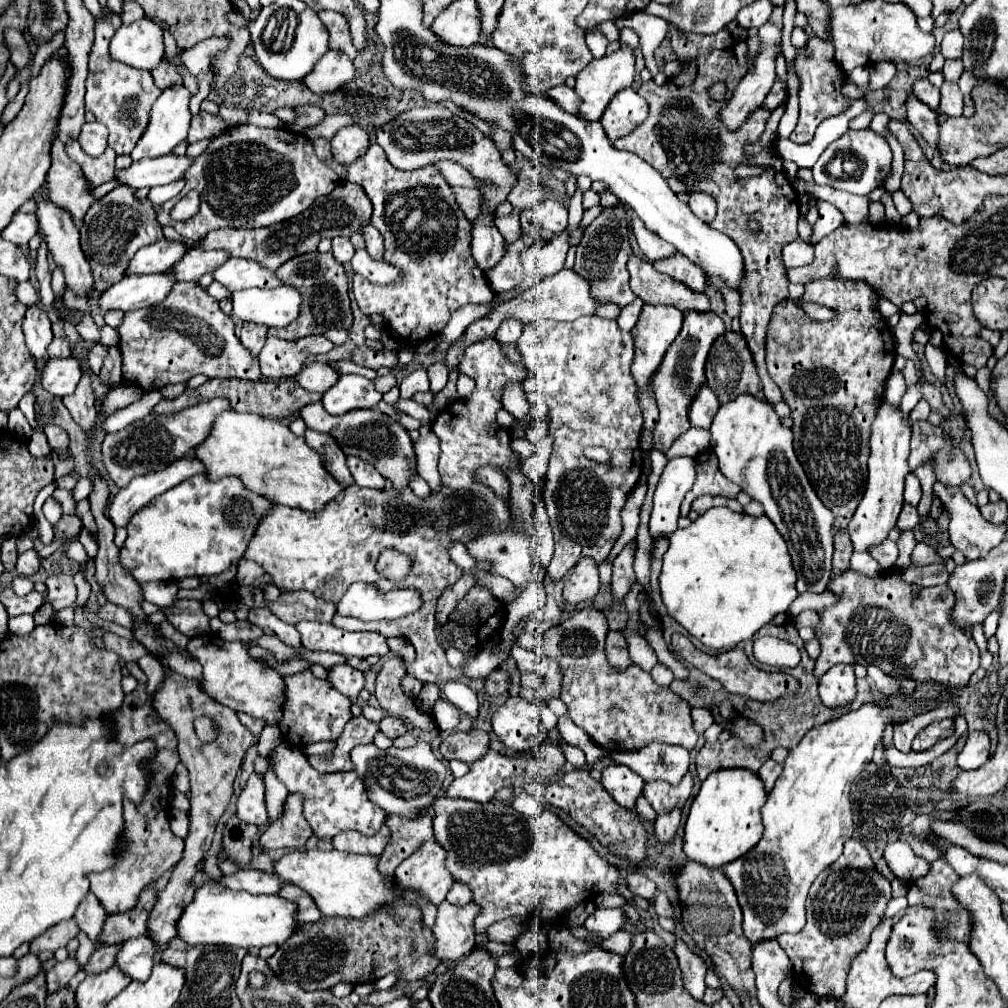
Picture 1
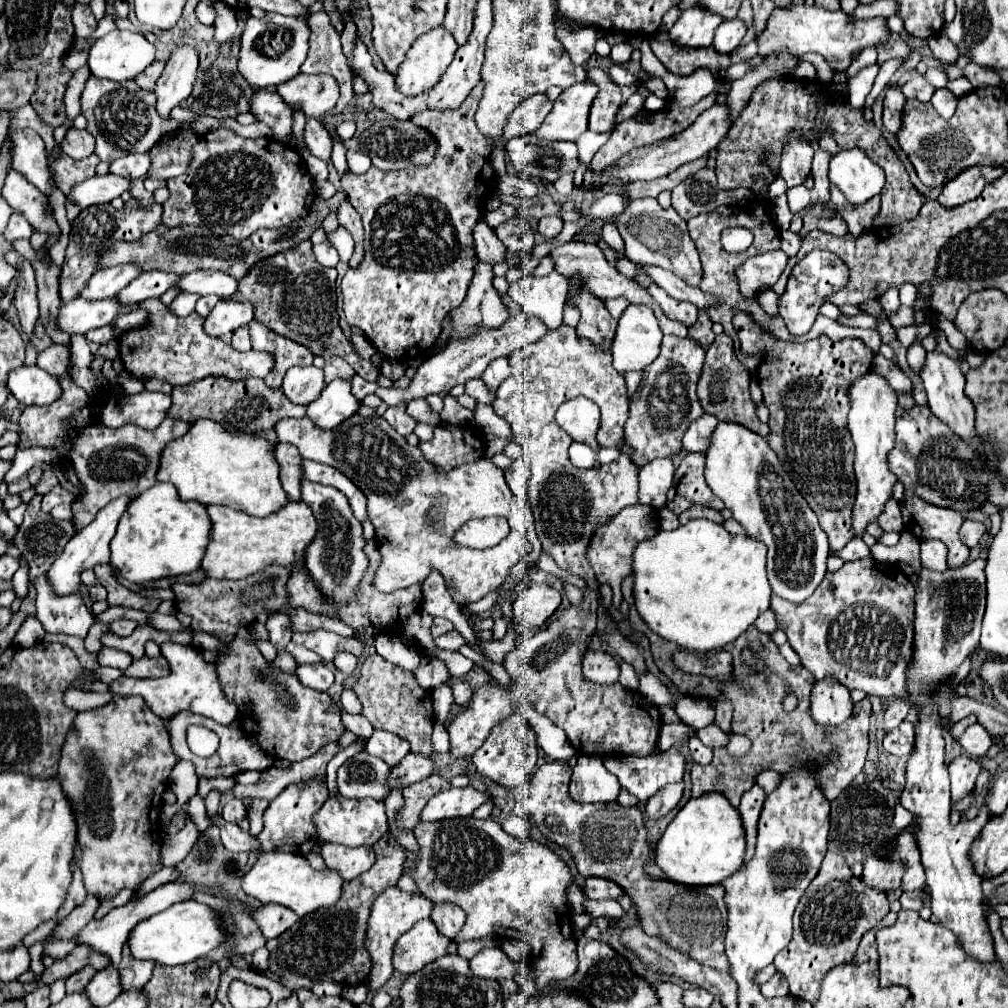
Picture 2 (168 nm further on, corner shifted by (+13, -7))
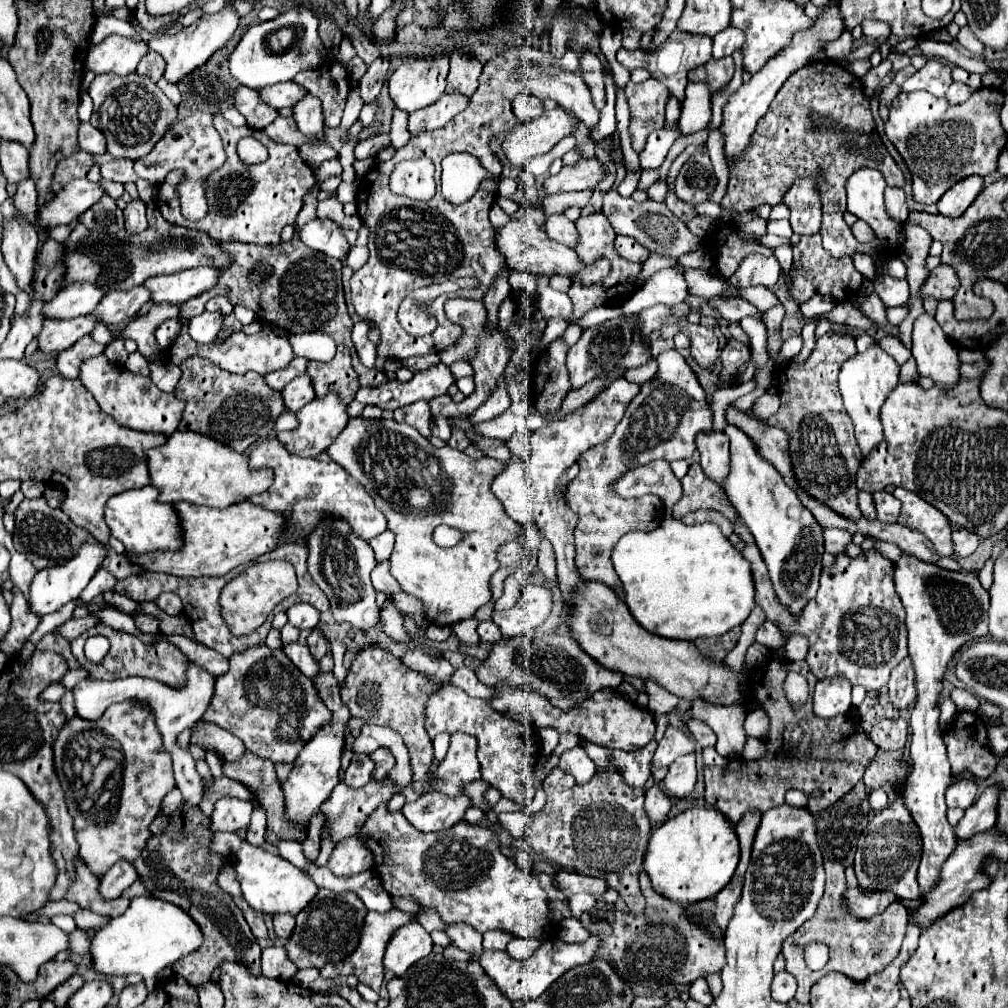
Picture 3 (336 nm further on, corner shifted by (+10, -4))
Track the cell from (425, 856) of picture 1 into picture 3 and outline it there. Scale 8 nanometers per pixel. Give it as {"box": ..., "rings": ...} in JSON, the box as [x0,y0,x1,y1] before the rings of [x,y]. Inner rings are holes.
{"box":[321,909,415,991],"rings":[[[391,909],[391,911],[385,911],[385,913],[377,913],[377,911],[369,911],[367,917],[365,917],[365,925],[361,929],[361,941],[359,941],[359,947],[341,963],[337,965],[325,965],[321,969],[321,977],[329,979],[329,977],[339,977],[339,975],[355,975],[361,983],[369,985],[371,989],[379,991],[381,983],[383,983],[383,975],[385,975],[385,967],[383,967],[383,955],[385,955],[385,947],[389,943],[389,939],[393,937],[393,933],[403,927],[403,923],[409,923],[413,921],[415,915],[413,913],[405,913],[405,911],[399,911],[399,909]]]}

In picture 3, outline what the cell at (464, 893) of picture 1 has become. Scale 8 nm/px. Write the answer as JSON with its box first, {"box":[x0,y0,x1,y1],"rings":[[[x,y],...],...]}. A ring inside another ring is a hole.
{"box":[445,923,483,961],"rings":[[[445,923],[445,933],[455,947],[471,951],[473,961],[477,961],[483,947],[481,947],[481,935],[477,931],[473,931],[473,927],[469,927],[465,923]]]}

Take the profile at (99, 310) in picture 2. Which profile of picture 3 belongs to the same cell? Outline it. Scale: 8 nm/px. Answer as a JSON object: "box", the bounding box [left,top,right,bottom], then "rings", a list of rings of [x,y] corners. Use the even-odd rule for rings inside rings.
{"box":[39,315,99,353],"rings":[[[81,315],[77,319],[45,319],[43,329],[39,333],[39,349],[43,353],[59,353],[67,347],[71,347],[77,339],[83,335],[89,335],[95,325],[99,325],[99,319],[93,319],[93,315]]]}

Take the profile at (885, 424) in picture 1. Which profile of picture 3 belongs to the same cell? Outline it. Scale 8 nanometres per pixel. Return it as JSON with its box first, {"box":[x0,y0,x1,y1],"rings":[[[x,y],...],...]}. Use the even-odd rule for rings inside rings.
{"box":[839,345,899,457],"rings":[[[879,345],[847,359],[845,365],[841,367],[839,389],[843,395],[845,409],[847,409],[849,417],[853,419],[855,439],[857,439],[857,445],[861,447],[863,457],[869,455],[869,451],[873,451],[873,447],[877,447],[877,443],[883,441],[879,409],[885,403],[885,399],[889,397],[889,393],[893,391],[893,387],[897,387],[897,385],[899,385],[899,365],[895,363],[895,359],[891,355],[881,351]]]}

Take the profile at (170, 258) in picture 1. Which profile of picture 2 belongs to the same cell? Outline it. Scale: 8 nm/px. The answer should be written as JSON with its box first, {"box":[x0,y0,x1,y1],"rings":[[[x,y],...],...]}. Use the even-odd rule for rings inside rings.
{"box":[80,266,142,302],"rings":[[[114,266],[110,270],[96,270],[96,274],[92,274],[92,278],[82,288],[80,298],[90,302],[114,298],[118,290],[122,290],[122,286],[126,286],[138,274],[142,274],[142,270],[138,272],[136,266]]]}

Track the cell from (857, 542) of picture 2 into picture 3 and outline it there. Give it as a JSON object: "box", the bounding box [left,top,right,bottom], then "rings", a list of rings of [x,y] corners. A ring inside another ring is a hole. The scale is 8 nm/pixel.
{"box":[823,529,853,555],"rings":[[[823,529],[823,537],[825,537],[825,551],[839,555],[839,553],[845,553],[847,545],[851,545],[853,533],[837,531],[837,529]]]}

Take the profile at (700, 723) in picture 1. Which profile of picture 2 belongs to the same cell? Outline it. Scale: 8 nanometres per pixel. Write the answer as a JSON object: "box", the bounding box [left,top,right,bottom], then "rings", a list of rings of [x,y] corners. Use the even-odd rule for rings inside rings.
{"box":[657,723,690,750],"rings":[[[669,723],[662,724],[657,745],[660,750],[668,750],[675,745],[681,745],[684,742],[688,742],[690,730],[688,727],[687,733],[685,730],[685,726],[682,723]],[[685,734],[687,734],[687,738],[685,738]]]}

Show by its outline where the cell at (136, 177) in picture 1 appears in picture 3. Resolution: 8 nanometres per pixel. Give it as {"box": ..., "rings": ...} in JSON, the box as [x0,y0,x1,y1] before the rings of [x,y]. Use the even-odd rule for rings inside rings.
{"box":[35,179,105,229],"rings":[[[73,179],[53,197],[53,201],[37,211],[35,223],[41,223],[47,229],[55,225],[69,225],[91,205],[95,205],[103,195],[105,189],[99,183],[91,183],[89,179]]]}

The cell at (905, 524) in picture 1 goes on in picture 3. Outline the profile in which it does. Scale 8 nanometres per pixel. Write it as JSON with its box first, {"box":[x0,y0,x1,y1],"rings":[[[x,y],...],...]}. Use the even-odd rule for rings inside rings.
{"box":[873,491,901,523],"rings":[[[877,491],[873,493],[873,501],[877,507],[877,519],[883,523],[895,523],[899,509],[901,509],[901,501],[895,499],[891,493],[887,491]]]}

